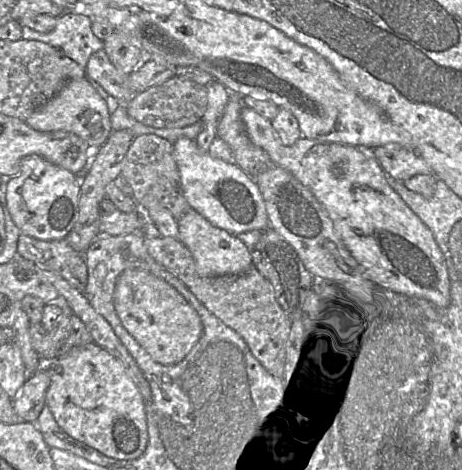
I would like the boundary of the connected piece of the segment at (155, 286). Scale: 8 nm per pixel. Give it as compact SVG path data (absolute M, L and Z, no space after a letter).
M124 270L116 280L113 302L126 330L161 364L182 361L202 335L203 325L196 310L177 289L148 271Z

